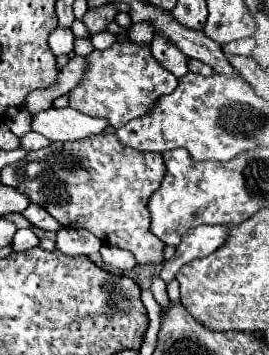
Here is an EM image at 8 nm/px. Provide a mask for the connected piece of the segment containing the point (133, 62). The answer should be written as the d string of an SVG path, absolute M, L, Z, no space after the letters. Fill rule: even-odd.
M133 41L113 43L109 49L93 49L87 55L87 69L75 89L67 93L69 107L93 115L105 117L109 123L119 129L131 119L143 117L151 111L159 97L173 93L177 87L177 77L169 73L151 53L149 45L137 45Z

